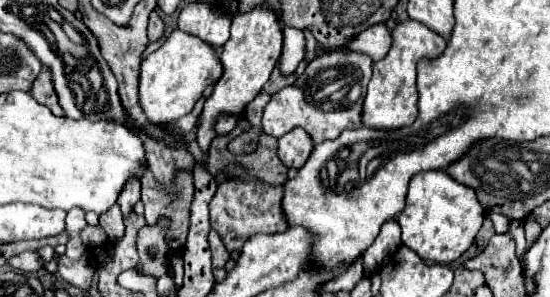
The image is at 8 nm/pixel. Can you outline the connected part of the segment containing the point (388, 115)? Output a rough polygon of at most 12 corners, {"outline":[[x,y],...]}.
{"outline":[[407,19],[373,63],[363,125],[399,129],[417,117],[417,61],[447,41]]}

